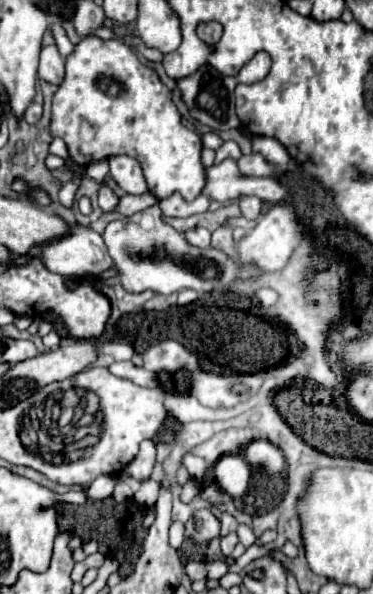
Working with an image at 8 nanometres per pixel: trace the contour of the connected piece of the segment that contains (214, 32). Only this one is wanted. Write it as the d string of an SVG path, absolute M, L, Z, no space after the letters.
M203 22L197 26L197 36L203 38L207 44L215 44L221 36L221 24L219 22Z

